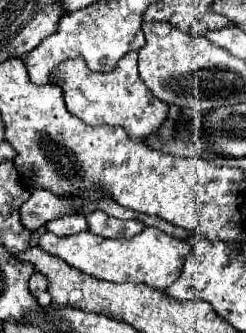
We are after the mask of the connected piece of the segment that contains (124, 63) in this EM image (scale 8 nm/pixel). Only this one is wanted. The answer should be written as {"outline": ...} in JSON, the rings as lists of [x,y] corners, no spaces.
{"outline":[[[138,52],[124,54],[118,60],[116,68],[108,74],[90,72],[82,58],[66,60],[58,68],[58,86],[62,86],[64,90],[66,108],[72,116],[80,118],[88,126],[98,124],[122,126],[134,140],[144,140],[154,130],[158,130],[160,124],[168,118],[170,106],[158,100],[138,74]]]}

